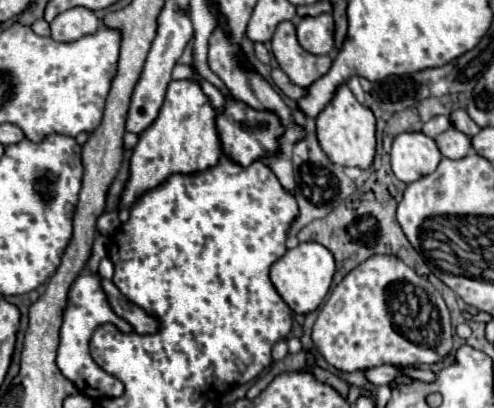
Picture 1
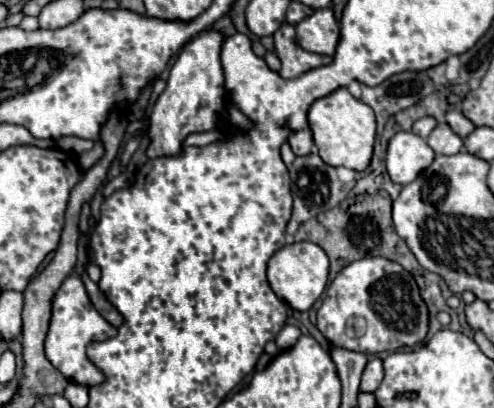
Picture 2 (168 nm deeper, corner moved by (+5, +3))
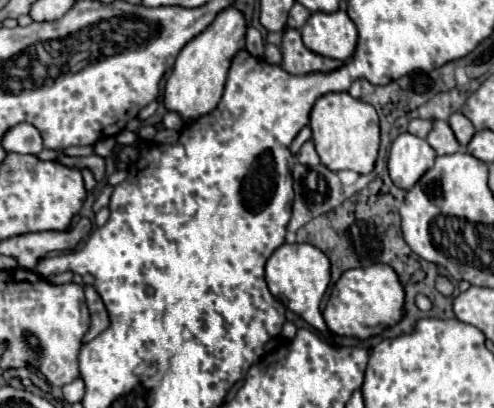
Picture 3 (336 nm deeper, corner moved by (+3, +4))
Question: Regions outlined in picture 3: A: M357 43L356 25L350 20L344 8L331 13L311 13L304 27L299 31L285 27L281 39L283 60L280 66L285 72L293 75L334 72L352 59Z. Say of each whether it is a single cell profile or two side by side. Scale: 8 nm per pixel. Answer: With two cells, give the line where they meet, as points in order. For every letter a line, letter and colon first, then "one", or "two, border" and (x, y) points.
A: two, border (299, 31), (302, 42), (311, 51), (339, 59), (343, 63)

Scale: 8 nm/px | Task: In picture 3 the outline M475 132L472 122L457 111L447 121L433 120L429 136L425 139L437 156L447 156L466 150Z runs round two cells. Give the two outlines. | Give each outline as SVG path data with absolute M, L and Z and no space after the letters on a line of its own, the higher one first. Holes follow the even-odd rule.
M461 111L454 112L447 122L452 128L452 132L454 132L461 149L466 150L468 143L472 141L474 133L477 132L472 122L464 114L461 114Z
M433 120L429 136L425 139L437 156L447 156L462 150L454 132L452 132L452 128L444 120Z

